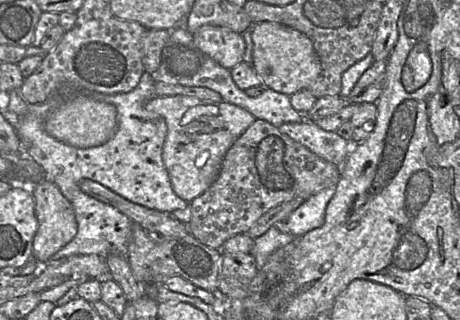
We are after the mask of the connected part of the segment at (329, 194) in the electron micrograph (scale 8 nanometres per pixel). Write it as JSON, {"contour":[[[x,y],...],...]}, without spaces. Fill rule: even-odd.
{"contour":[[[336,186],[321,190],[304,200],[286,218],[273,224],[281,232],[298,238],[323,225],[327,205],[335,194]]]}

